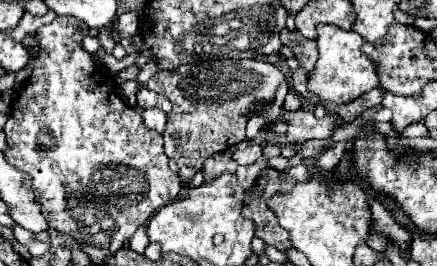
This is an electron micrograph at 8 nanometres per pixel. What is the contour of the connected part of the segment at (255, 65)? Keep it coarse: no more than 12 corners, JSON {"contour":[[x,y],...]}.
{"contour":[[264,60],[156,72],[166,156],[190,182],[240,144],[242,114],[286,80]]}

